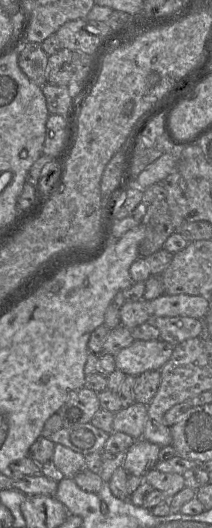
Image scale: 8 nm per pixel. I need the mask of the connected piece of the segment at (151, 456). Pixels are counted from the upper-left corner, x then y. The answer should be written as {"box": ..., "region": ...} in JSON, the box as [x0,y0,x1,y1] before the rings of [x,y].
{"box":[123,438,160,476],"region":[[[142,438],[136,439],[125,453],[123,469],[129,475],[144,476],[155,467],[160,446]]]}

